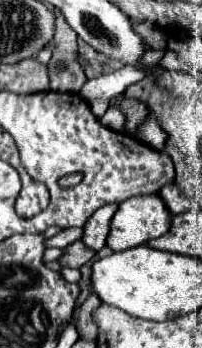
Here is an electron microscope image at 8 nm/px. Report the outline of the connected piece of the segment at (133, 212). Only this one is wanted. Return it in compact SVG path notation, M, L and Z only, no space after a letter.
M160 194L124 200L112 218L106 246L118 252L160 238L170 228L170 218Z

